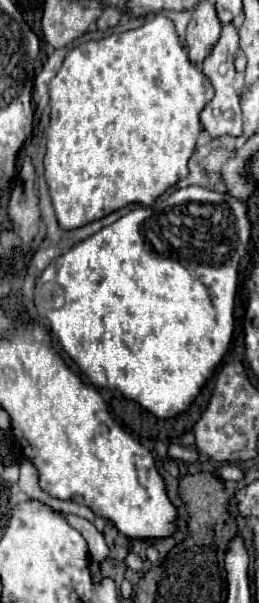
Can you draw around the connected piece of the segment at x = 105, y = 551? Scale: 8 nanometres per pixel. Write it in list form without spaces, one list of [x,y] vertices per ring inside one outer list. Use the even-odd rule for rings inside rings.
[[[63,515],[63,517],[65,517],[67,523],[71,523],[71,527],[75,527],[75,529],[83,535],[83,539],[87,541],[91,559],[99,563],[100,561],[104,561],[109,554],[109,547],[107,547],[107,543],[105,543],[103,535],[95,529],[95,525],[89,523],[87,519],[77,517],[77,515]]]

